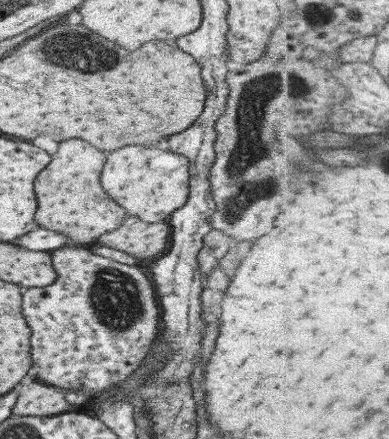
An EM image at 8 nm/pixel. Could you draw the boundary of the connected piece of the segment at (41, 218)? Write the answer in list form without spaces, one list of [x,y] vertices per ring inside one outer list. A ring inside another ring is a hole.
[[[65,140],[57,146],[57,152],[51,156],[51,162],[37,174],[33,182],[37,210],[35,224],[61,232],[73,245],[91,244],[97,236],[115,230],[127,216],[126,212],[105,194],[99,186],[101,166],[105,154],[81,140]]]

